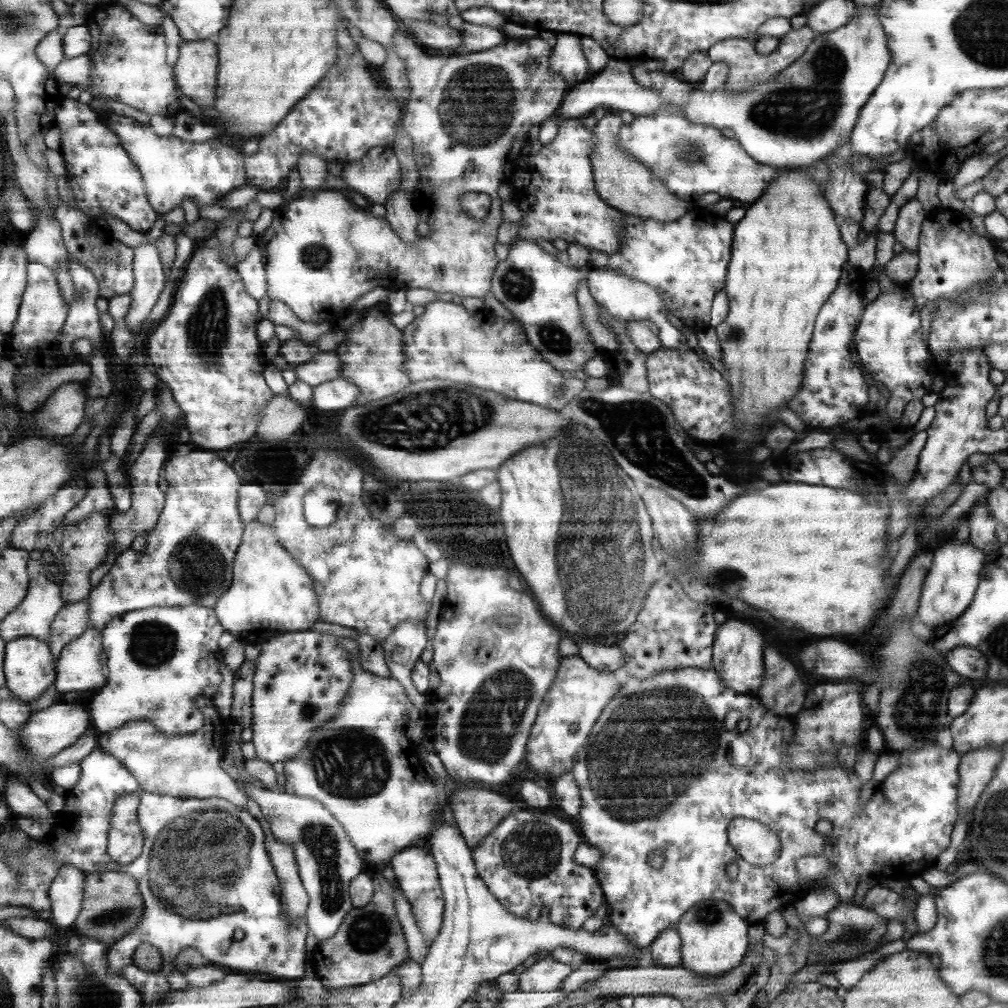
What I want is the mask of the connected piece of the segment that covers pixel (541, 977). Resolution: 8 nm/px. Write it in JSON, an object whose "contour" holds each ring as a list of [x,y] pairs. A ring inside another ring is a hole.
{"contour":[[[550,954],[536,961],[529,968],[522,969],[518,988],[521,992],[550,992],[561,987],[564,978],[573,972],[572,967],[555,961]]]}

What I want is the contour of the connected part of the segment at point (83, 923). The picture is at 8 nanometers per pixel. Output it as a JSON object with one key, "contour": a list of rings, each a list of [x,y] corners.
{"contour":[[[108,871],[87,875],[85,903],[78,917],[76,928],[83,938],[92,938],[109,944],[116,944],[130,932],[144,914],[144,903],[139,884],[124,872]]]}

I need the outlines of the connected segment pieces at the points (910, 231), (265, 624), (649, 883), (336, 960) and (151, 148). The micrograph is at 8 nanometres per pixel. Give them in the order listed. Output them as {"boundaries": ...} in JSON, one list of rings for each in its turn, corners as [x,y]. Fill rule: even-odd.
{"boundaries":[[[[917,198],[906,201],[900,208],[893,233],[895,239],[903,245],[904,250],[917,254],[921,226],[925,222],[925,217],[926,213]]],[[[255,521],[246,526],[245,537],[238,548],[236,563],[233,565],[233,584],[214,608],[225,632],[230,633],[238,641],[254,643],[258,638],[262,638],[262,634],[276,637],[288,632],[306,631],[312,629],[320,619],[321,607],[313,577],[302,564],[298,564],[298,560],[294,560],[292,554],[286,552],[284,547],[273,525]]],[[[680,668],[661,672],[660,676],[655,674],[644,680],[630,677],[617,696],[609,702],[609,706],[610,708],[606,712],[602,711],[602,720],[598,720],[598,724],[594,726],[594,740],[590,740],[590,744],[586,744],[586,748],[582,748],[582,754],[577,756],[571,773],[580,787],[582,797],[583,805],[580,809],[580,828],[582,832],[580,833],[584,838],[584,842],[598,849],[601,854],[593,870],[596,872],[601,887],[604,889],[610,920],[613,926],[628,938],[632,944],[639,946],[641,949],[648,948],[649,944],[652,944],[662,931],[675,928],[681,922],[686,912],[703,900],[725,900],[728,904],[733,905],[736,911],[752,924],[762,924],[771,912],[783,911],[786,906],[797,901],[804,894],[813,890],[819,890],[819,888],[833,890],[837,894],[837,898],[839,898],[841,904],[852,903],[856,886],[858,886],[862,874],[871,874],[875,878],[885,877],[894,880],[909,880],[914,878],[914,876],[920,876],[926,869],[934,867],[934,861],[938,858],[938,855],[944,852],[950,844],[950,833],[954,832],[952,829],[954,828],[954,824],[956,824],[956,820],[958,820],[958,800],[960,800],[960,784],[958,784],[958,764],[960,764],[960,758],[958,758],[958,752],[954,748],[944,748],[937,742],[931,742],[924,748],[903,754],[903,764],[877,786],[876,792],[866,804],[860,805],[858,803],[858,796],[860,796],[862,782],[861,778],[856,776],[855,770],[845,772],[837,758],[834,760],[830,753],[824,753],[819,758],[820,764],[818,764],[818,768],[814,769],[811,773],[790,768],[790,765],[786,764],[789,759],[789,750],[797,738],[797,725],[793,718],[775,715],[757,697],[750,696],[749,694],[740,694],[734,689],[727,687],[722,682],[719,672],[714,669]],[[732,710],[738,710],[738,712],[741,712],[741,718],[748,720],[748,728],[744,732],[740,732],[737,728],[727,730],[724,727],[724,718]],[[736,738],[746,740],[746,744],[752,750],[750,764],[746,764],[742,768],[736,768],[736,766],[732,766],[728,762],[730,742],[734,742]],[[734,818],[757,820],[778,835],[782,843],[782,848],[780,856],[774,863],[768,866],[754,866],[746,862],[730,846],[727,828]],[[820,818],[830,820],[832,823],[833,831],[827,837],[820,835],[814,829],[816,822]],[[657,848],[664,850],[664,854],[666,855],[666,861],[658,869],[646,863],[647,854],[650,854],[652,850]],[[809,854],[823,856],[823,858],[827,858],[831,862],[831,869],[823,877],[813,881],[804,880],[798,874],[798,869],[796,868],[797,860]],[[730,862],[736,862],[739,866],[736,881],[732,881],[725,871],[726,865]]],[[[385,872],[373,874],[376,888],[372,900],[364,906],[354,906],[345,916],[338,932],[330,939],[319,940],[311,952],[310,964],[327,989],[354,987],[377,982],[404,961],[409,960],[409,945],[397,916],[397,897]]],[[[115,113],[103,115],[106,123],[118,133],[122,138],[122,145],[129,152],[132,161],[142,170],[142,176],[146,176],[145,193],[148,196],[149,203],[159,214],[172,212],[174,208],[182,207],[184,200],[194,202],[197,208],[202,206],[214,206],[228,196],[232,191],[236,191],[241,186],[246,185],[246,174],[244,174],[245,156],[236,152],[230,146],[224,146],[222,142],[190,143],[180,140],[177,136],[160,136],[150,126],[141,125],[135,119],[126,116],[120,116]]]]}

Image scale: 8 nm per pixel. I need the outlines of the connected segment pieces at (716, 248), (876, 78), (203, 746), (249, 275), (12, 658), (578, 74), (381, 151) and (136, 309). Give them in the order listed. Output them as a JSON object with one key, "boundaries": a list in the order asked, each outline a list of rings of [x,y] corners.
{"boundaries":[[[[690,208],[678,220],[659,221],[651,218],[637,217],[636,215],[624,214],[621,220],[621,246],[613,255],[592,249],[590,267],[598,267],[614,272],[624,273],[630,278],[638,279],[644,284],[657,289],[665,296],[666,306],[674,316],[682,320],[684,326],[690,326],[696,331],[702,331],[711,326],[711,311],[713,300],[722,289],[728,278],[729,262],[733,252],[733,236],[735,224],[725,217],[706,210]]],[[[877,6],[856,7],[856,14],[848,24],[835,32],[817,35],[804,54],[780,75],[774,76],[774,80],[769,79],[766,84],[748,87],[739,93],[731,93],[726,87],[716,87],[709,93],[697,88],[685,104],[685,116],[698,124],[734,130],[733,138],[741,142],[745,152],[770,168],[810,168],[811,164],[824,162],[850,139],[861,108],[885,79],[892,60],[891,51]]],[[[212,696],[198,697],[196,705],[205,715],[205,724],[200,731],[170,738],[155,728],[147,718],[143,718],[131,720],[112,732],[101,733],[97,745],[104,752],[110,752],[119,758],[144,792],[176,798],[218,797],[231,801],[238,807],[246,807],[249,797],[244,788],[230,776],[226,776],[220,768],[220,760],[224,752],[227,752],[227,748],[224,748],[224,718],[218,714]]],[[[255,246],[244,259],[234,266],[238,269],[241,279],[245,280],[249,295],[260,300],[268,294],[267,278],[265,273],[265,261],[261,248]]],[[[35,637],[18,638],[7,642],[5,671],[9,682],[7,687],[23,701],[30,702],[46,694],[52,684],[55,683],[56,686],[59,675],[58,658],[54,656],[50,643]]],[[[558,33],[557,42],[550,63],[553,64],[554,75],[566,81],[566,87],[574,88],[579,83],[590,80],[590,66],[585,56],[580,35]]],[[[391,146],[370,148],[364,158],[344,164],[341,178],[346,182],[347,189],[359,192],[370,204],[386,204],[390,194],[400,185],[400,163]]],[[[152,242],[134,249],[134,285],[131,293],[130,308],[125,314],[125,327],[133,334],[141,330],[150,311],[166,286],[164,269],[158,249]]]]}

